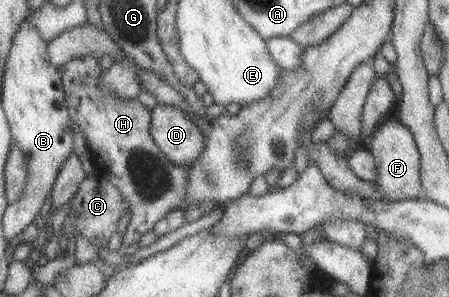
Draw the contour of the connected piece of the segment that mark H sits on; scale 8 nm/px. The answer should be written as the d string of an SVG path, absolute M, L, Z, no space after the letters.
M85 54L80 60L67 62L60 69L64 102L71 122L77 125L83 138L97 176L104 178L119 190L127 201L130 220L121 236L121 250L138 242L139 237L151 231L153 225L171 210L184 211L187 169L171 164L153 144L149 136L150 114L142 104L123 100L113 94L102 94L96 84L100 69L97 58Z

